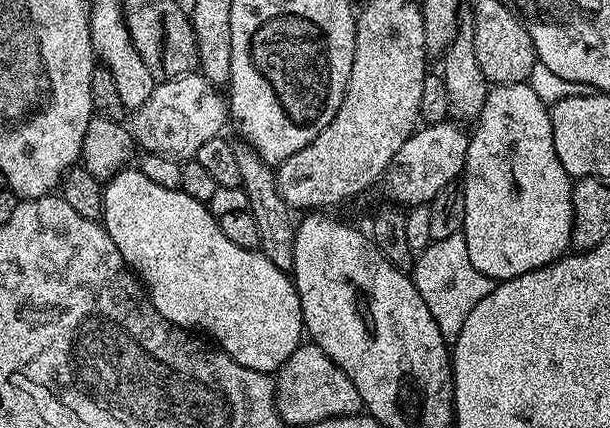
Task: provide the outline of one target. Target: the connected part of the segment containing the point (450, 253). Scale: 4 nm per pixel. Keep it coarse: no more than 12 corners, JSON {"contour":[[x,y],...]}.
{"contour":[[464,231],[416,253],[411,279],[439,334],[457,339],[495,283]]}

